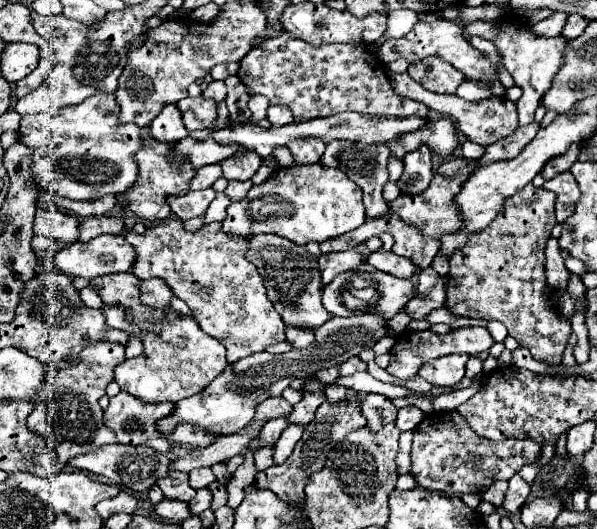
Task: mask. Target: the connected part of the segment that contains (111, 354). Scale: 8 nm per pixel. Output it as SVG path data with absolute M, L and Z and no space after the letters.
M97 342L87 346L81 352L81 360L71 368L55 368L47 370L49 378L41 392L37 394L37 402L33 412L29 414L29 428L47 438L49 444L57 448L59 462L65 466L73 456L93 452L105 444L117 442L111 428L103 424L103 410L97 400L105 394L109 382L113 382L113 370L117 364L125 360L125 348L121 344Z

